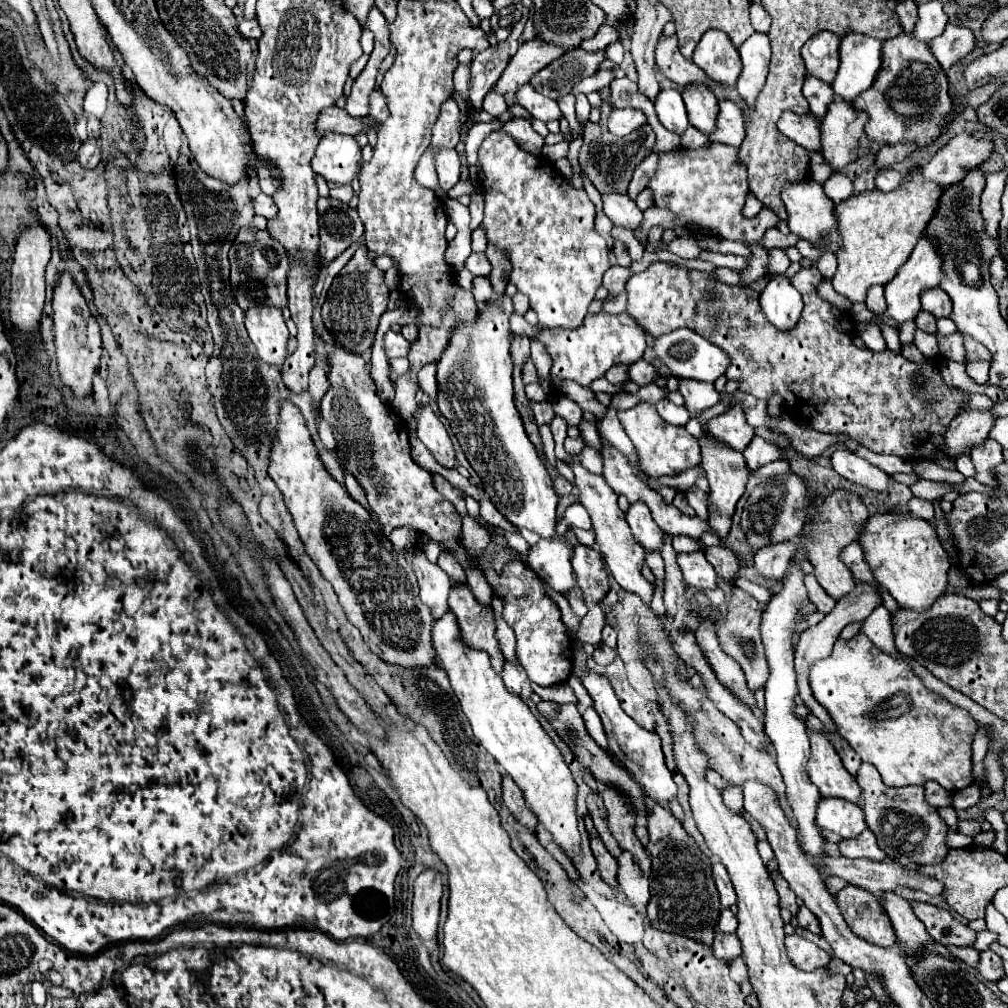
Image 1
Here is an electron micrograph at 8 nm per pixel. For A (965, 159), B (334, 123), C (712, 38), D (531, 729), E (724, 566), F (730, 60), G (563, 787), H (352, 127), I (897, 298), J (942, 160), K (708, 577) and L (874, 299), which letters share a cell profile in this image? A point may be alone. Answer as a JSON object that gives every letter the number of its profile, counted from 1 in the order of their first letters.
{"A":1,"B":2,"C":3,"D":4,"E":5,"F":3,"G":4,"H":2,"I":6,"J":1,"K":7,"L":8}

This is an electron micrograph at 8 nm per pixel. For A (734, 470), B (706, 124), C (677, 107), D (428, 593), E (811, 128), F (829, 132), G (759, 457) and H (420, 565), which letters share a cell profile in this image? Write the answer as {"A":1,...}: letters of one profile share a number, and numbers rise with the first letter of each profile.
{"A":1,"B":2,"C":3,"D":4,"E":5,"F":6,"G":7,"H":4}

